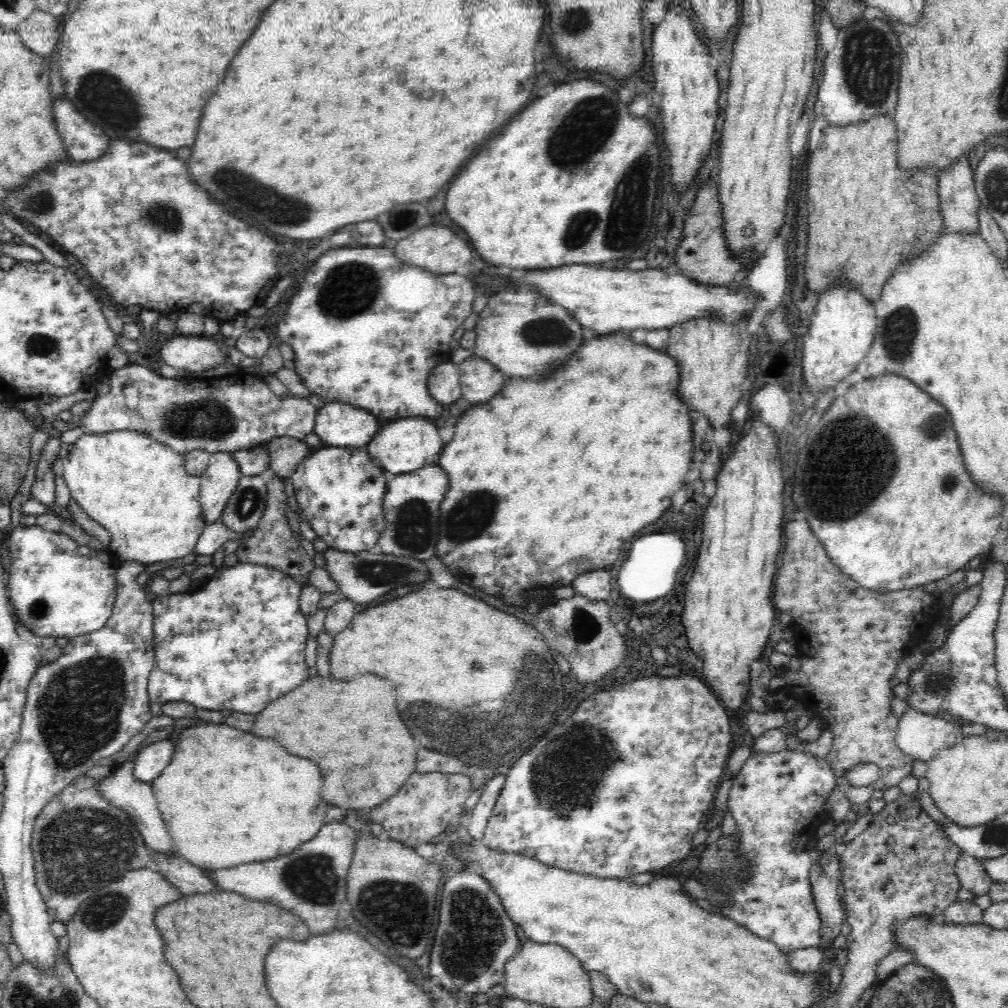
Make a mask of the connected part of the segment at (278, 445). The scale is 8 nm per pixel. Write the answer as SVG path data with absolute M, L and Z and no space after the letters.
M276 437L264 447L268 451L268 472L286 480L296 470L297 465L310 455L310 447L306 441Z

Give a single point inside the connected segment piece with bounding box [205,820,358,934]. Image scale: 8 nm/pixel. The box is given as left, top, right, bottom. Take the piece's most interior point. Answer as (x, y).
(310, 881)

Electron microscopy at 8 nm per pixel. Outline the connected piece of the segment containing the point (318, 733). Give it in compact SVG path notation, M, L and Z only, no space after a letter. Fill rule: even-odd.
M372 674L356 676L350 682L332 682L318 675L268 704L255 718L252 734L272 736L294 756L304 756L320 766L324 780L320 796L340 808L360 810L382 804L400 790L416 766L414 740L398 718L394 686Z

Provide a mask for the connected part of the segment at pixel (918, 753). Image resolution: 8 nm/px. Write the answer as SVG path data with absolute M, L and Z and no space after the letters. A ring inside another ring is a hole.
M909 706L908 710L899 719L897 733L895 736L898 749L914 761L919 760L928 763L938 750L948 749L956 744L960 738L960 730L948 717L936 716L934 713L926 713Z

